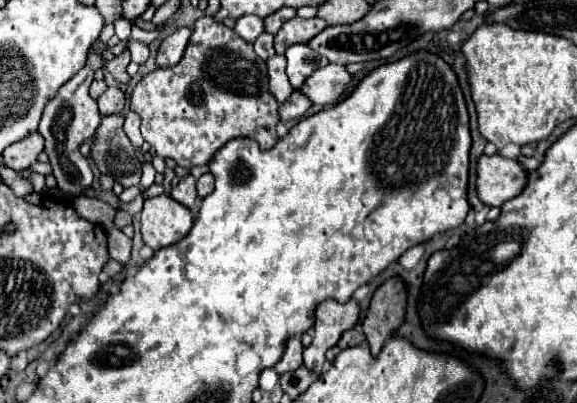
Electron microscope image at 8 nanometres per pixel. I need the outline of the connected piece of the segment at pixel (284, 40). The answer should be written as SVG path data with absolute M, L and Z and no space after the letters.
M291 18L289 22L285 22L281 26L281 30L275 36L275 52L277 54L285 54L285 50L291 44L303 42L307 44L311 38L315 38L327 24L321 18L311 18L311 20L303 20L303 18Z

